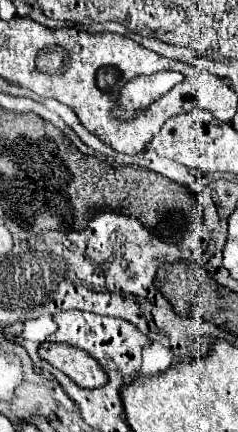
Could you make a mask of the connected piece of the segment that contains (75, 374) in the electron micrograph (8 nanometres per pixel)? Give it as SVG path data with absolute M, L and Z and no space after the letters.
M43 342L39 346L39 356L57 370L65 372L79 388L99 388L107 382L107 374L97 360L81 348L59 342Z

